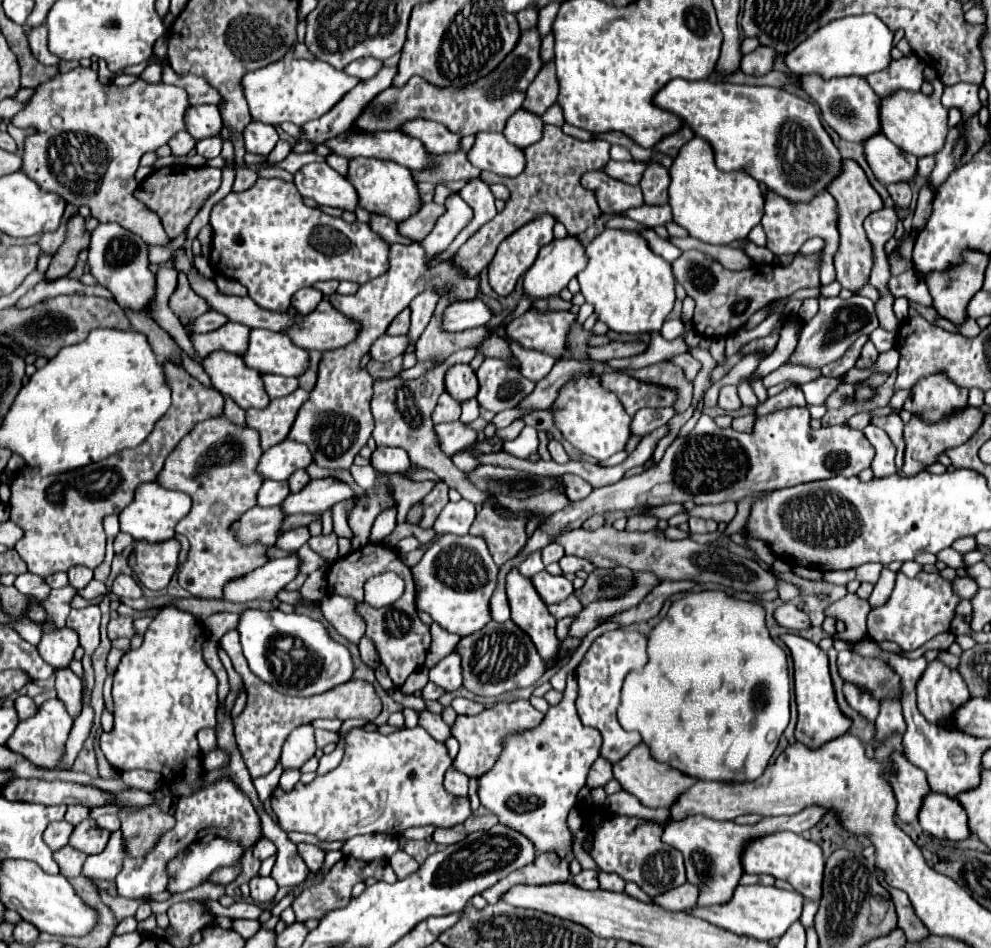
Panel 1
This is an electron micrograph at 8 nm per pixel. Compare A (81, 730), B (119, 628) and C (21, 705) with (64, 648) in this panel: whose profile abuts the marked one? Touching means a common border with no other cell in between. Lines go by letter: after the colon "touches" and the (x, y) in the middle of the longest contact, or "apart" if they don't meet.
A: apart
B: apart
C: apart

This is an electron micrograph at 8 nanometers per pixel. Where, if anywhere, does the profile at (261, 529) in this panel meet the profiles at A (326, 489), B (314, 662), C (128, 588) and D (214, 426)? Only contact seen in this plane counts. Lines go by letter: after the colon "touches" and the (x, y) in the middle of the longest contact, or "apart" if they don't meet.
A: touches (283, 510)
B: apart
C: apart
D: touches (238, 536)

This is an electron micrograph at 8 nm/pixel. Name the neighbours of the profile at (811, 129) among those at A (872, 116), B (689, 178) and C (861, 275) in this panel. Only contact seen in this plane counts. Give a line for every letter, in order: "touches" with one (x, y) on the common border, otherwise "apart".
A: touches (819, 113)
B: touches (719, 168)
C: touches (838, 175)

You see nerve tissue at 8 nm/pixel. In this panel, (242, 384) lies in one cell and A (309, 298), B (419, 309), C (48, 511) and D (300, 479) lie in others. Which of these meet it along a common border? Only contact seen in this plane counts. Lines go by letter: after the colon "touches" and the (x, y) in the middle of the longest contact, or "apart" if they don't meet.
A: apart
B: apart
C: touches (217, 390)
D: apart

